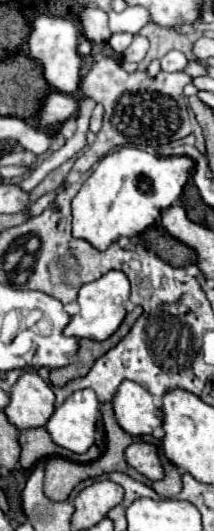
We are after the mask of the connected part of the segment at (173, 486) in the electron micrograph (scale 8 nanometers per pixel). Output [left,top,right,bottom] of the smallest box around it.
[149,461,183,497]

